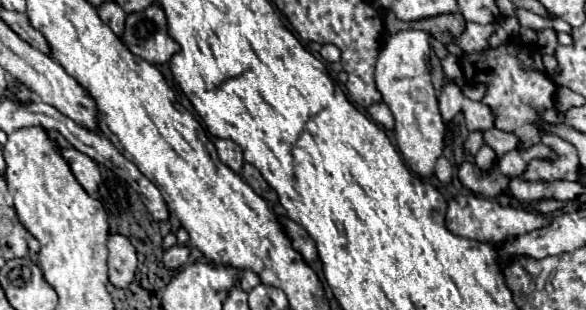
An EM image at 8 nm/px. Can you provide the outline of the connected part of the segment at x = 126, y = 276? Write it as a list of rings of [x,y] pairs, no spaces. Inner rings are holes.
[[[110,235],[108,239],[108,271],[114,287],[128,287],[136,275],[136,251],[124,235]]]

